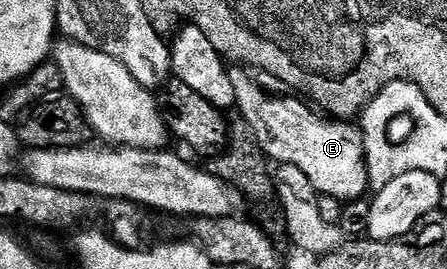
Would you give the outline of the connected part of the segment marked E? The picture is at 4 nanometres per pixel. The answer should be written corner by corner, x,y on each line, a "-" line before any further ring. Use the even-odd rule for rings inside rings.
247,68
231,70
235,106
249,128
253,128
268,159
275,164
301,168
309,176
315,193
324,199
336,198
339,204
362,199
369,190
362,133
356,127
354,130
350,121
325,120
322,113
311,114
312,107
302,97
278,98
262,80
258,73

